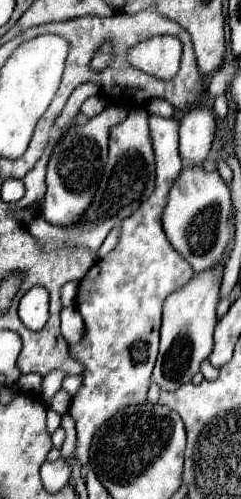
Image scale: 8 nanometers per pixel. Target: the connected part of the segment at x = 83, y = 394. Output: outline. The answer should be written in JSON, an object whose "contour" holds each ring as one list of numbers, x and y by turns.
{"contour":[[149,116,149,134,153,142,155,152,155,190,153,194,141,202,139,210,135,210,131,216,127,216,121,222,121,236,117,246,95,266,85,274,85,278,79,282,79,292,75,306,85,322,85,338,69,348,71,356,83,362,83,386,71,400,71,416,77,424,77,448,73,450,73,456,79,460,81,465,89,461,89,442,93,434,99,430,103,422,107,422,117,410,131,406,133,402,145,402,147,400,147,388,151,380,151,372,157,360,157,348,159,348,159,326,161,326,161,306,163,300,173,292,185,286,189,278,195,274,193,268,181,254,169,246,163,226,161,226,161,210,165,206,165,194,169,192,169,186,173,186,173,180,181,172,181,156,179,156,179,136,177,136,179,122,173,118,161,118,161,116]]}

